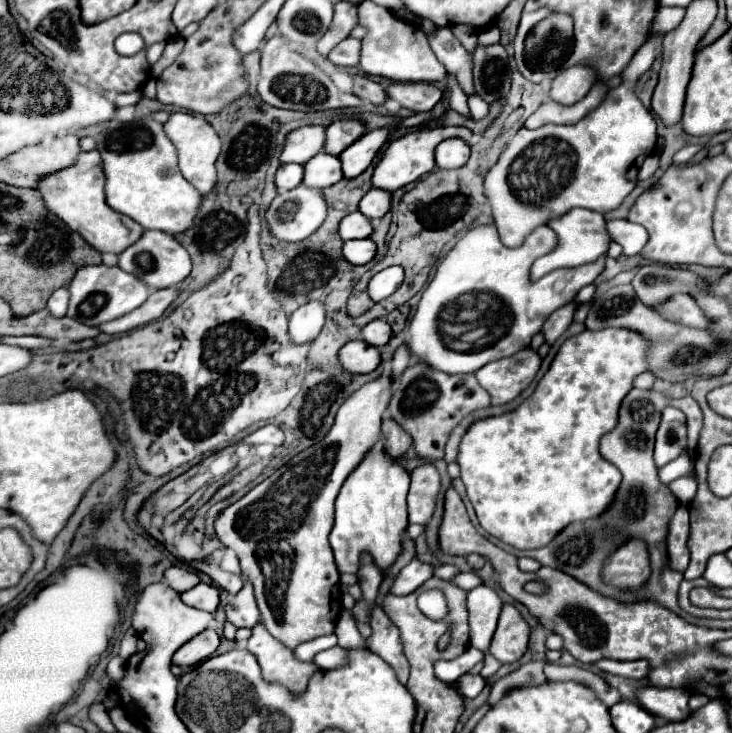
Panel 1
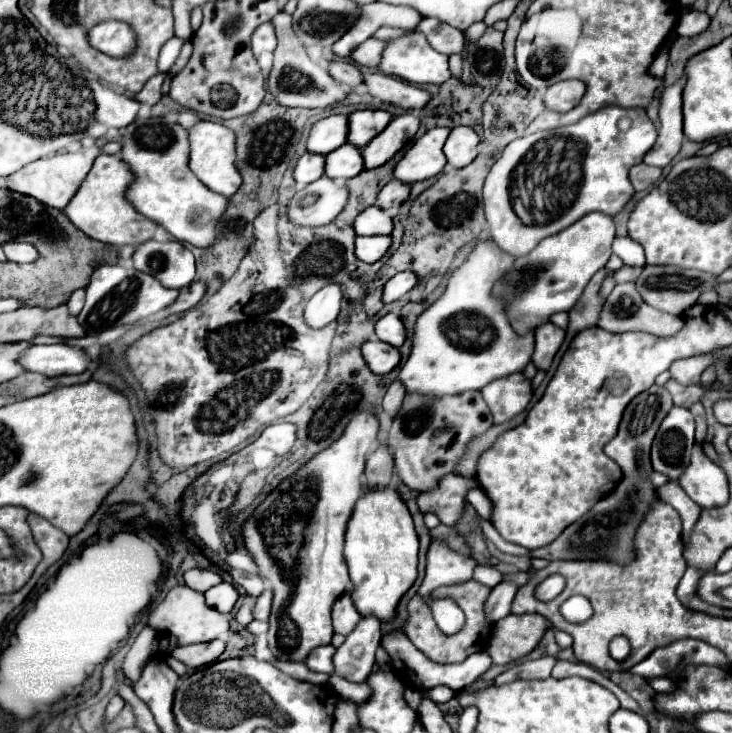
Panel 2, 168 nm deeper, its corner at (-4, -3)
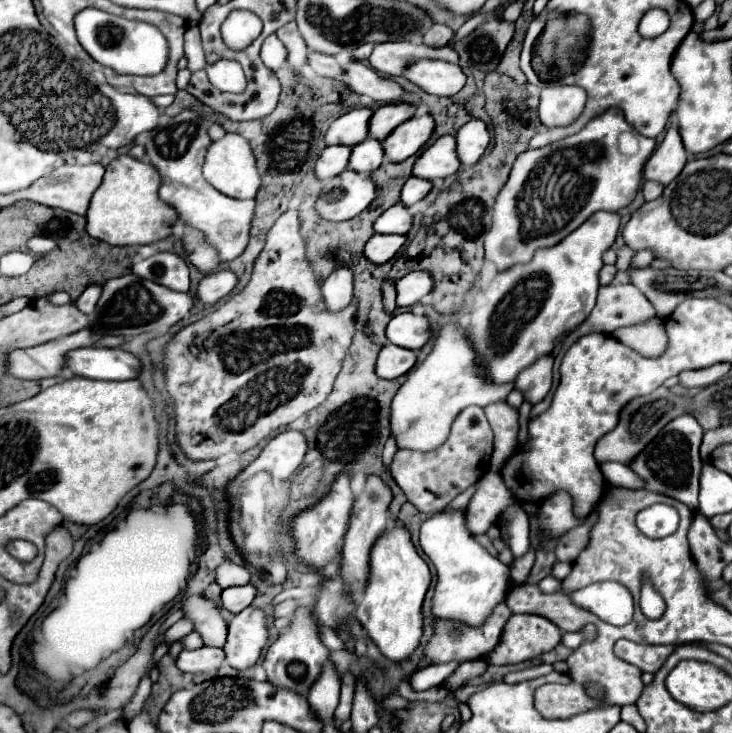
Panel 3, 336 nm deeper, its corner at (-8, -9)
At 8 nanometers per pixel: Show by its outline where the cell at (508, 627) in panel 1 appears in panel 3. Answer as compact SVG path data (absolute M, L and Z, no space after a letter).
M513 614L499 644L487 654L489 664L517 664L533 660L561 642L561 630L547 618L535 614Z

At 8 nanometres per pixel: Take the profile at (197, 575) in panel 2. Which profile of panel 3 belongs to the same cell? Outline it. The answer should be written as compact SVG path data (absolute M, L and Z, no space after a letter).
M227 560L217 568L217 584L221 588L243 586L243 584L249 584L249 580L251 580L251 572L245 564L235 564Z

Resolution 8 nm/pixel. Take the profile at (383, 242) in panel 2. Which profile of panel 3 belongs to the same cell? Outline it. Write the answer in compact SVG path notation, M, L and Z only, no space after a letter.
M373 234L371 240L365 246L365 256L371 262L381 264L381 262L391 260L403 244L405 244L405 236L399 236L399 234Z

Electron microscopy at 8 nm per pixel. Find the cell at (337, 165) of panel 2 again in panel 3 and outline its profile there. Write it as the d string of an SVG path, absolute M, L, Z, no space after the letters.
M367 138L361 144L353 146L349 168L355 168L357 172L373 172L381 166L383 158L385 158L383 142L375 138Z

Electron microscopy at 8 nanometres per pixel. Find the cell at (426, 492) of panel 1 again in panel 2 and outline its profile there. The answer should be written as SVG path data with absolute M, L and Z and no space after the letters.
M445 474L433 490L421 492L417 496L417 506L423 514L435 514L441 524L453 526L463 512L465 494L469 488L477 488L475 478L461 478L455 474Z

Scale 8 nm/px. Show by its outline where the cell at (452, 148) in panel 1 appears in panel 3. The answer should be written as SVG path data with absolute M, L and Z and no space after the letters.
M469 120L465 126L459 128L457 132L457 152L461 158L461 164L471 166L477 164L483 152L489 146L489 130L483 120Z

